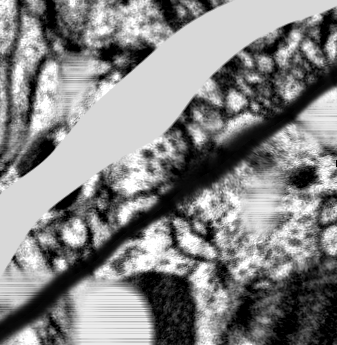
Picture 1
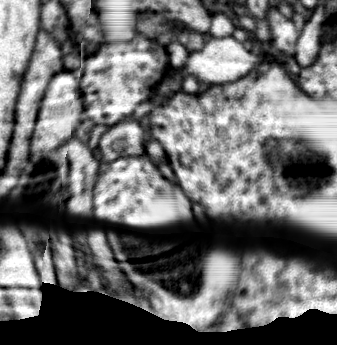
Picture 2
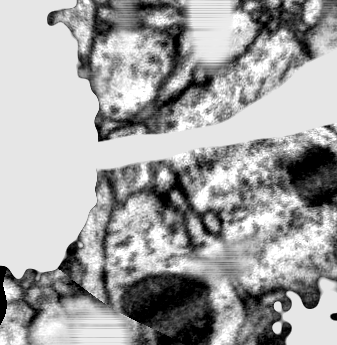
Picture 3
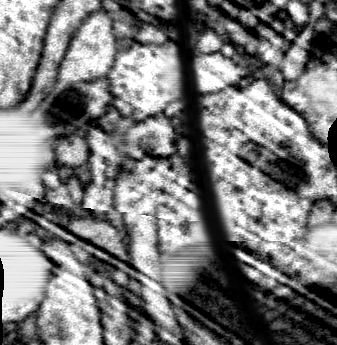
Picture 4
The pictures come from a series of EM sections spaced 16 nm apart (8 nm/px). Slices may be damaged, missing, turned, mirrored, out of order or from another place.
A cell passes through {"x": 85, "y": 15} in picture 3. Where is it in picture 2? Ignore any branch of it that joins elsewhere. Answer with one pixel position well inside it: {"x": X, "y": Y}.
{"x": 52, "y": 164}

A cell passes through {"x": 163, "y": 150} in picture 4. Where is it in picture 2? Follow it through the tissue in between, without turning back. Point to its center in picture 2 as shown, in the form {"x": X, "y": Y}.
{"x": 125, "y": 141}

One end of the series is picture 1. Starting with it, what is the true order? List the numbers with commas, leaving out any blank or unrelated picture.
1, 4, 2, 3

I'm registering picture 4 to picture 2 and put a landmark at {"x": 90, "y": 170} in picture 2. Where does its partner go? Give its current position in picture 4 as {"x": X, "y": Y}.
{"x": 112, "y": 164}

